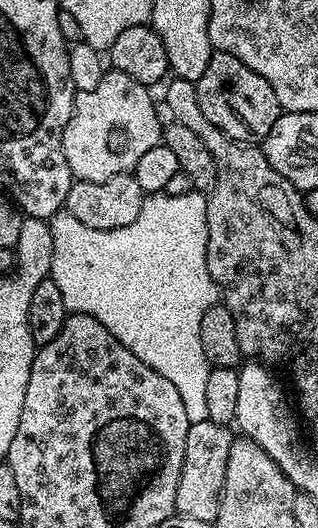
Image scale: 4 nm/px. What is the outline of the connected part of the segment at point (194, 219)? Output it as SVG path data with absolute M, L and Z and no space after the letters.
M161 192L145 197L142 212L138 212L138 220L134 220L134 224L126 224L126 228L118 228L117 230L86 228L86 224L81 224L79 220L74 220L74 216L70 216L67 212L53 214L50 219L52 239L54 240L54 256L52 257L50 277L54 283L58 284L58 289L62 292L66 310L73 314L94 316L94 320L98 320L104 325L115 338L122 340L122 344L126 344L126 348L130 348L130 352L134 352L134 356L138 356L138 360L142 360L142 364L154 368L154 372L158 372L158 376L166 376L166 380L170 380L170 384L174 384L174 388L178 388L178 396L182 396L182 404L186 408L189 423L208 421L206 380L210 367L206 360L206 352L202 352L202 336L200 333L202 332L202 316L206 316L206 312L210 307L217 305L218 302L218 287L216 281L210 276L208 265L206 264L206 244L208 243L207 207L208 199L200 192L193 192L186 196L170 196Z

